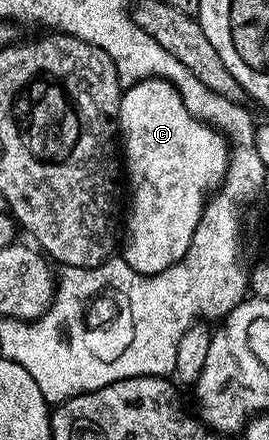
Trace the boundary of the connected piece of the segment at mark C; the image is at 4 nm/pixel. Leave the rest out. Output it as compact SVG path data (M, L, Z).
M140 80L138 84L128 85L121 94L117 123L123 141L127 180L133 183L133 209L129 212L129 236L133 240L126 242L123 259L130 273L157 276L174 264L181 263L187 254L191 238L205 213L207 197L225 179L231 148L226 137L213 125L196 120L191 115L177 93L177 87L167 80Z

